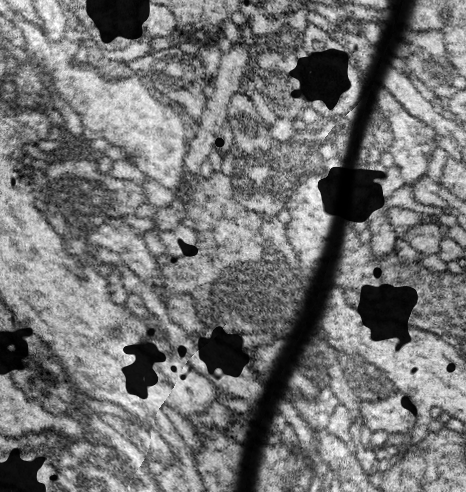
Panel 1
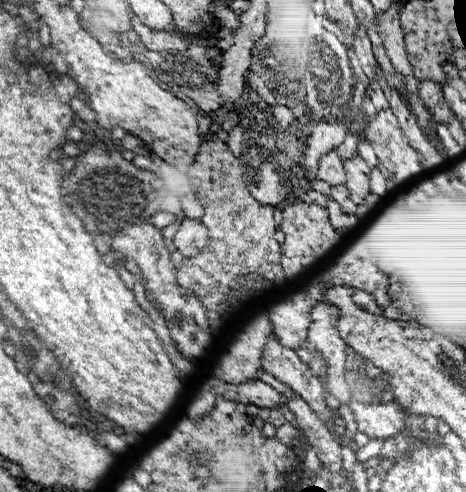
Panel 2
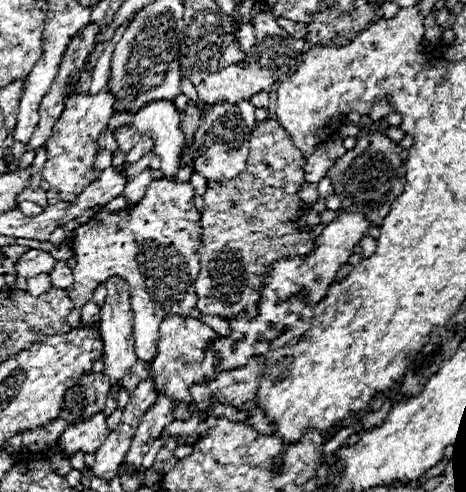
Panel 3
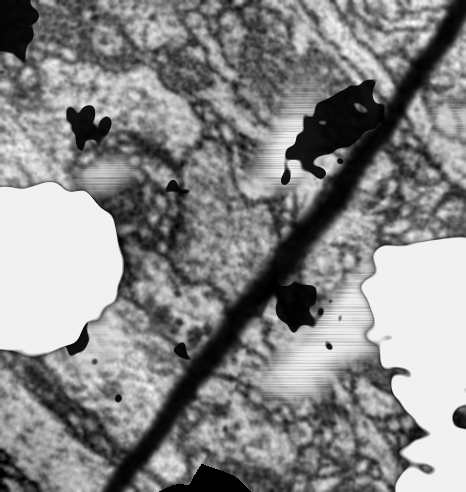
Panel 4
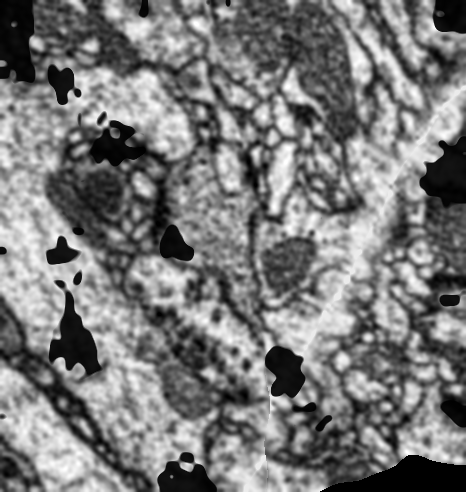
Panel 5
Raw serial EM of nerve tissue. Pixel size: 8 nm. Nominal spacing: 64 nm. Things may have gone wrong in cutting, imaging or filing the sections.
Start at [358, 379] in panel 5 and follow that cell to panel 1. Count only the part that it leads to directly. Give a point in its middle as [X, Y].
[395, 414]

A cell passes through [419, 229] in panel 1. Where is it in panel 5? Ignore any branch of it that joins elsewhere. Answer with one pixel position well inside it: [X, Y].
[419, 254]

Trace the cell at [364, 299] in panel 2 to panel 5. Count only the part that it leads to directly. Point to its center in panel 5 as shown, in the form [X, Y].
[365, 292]

